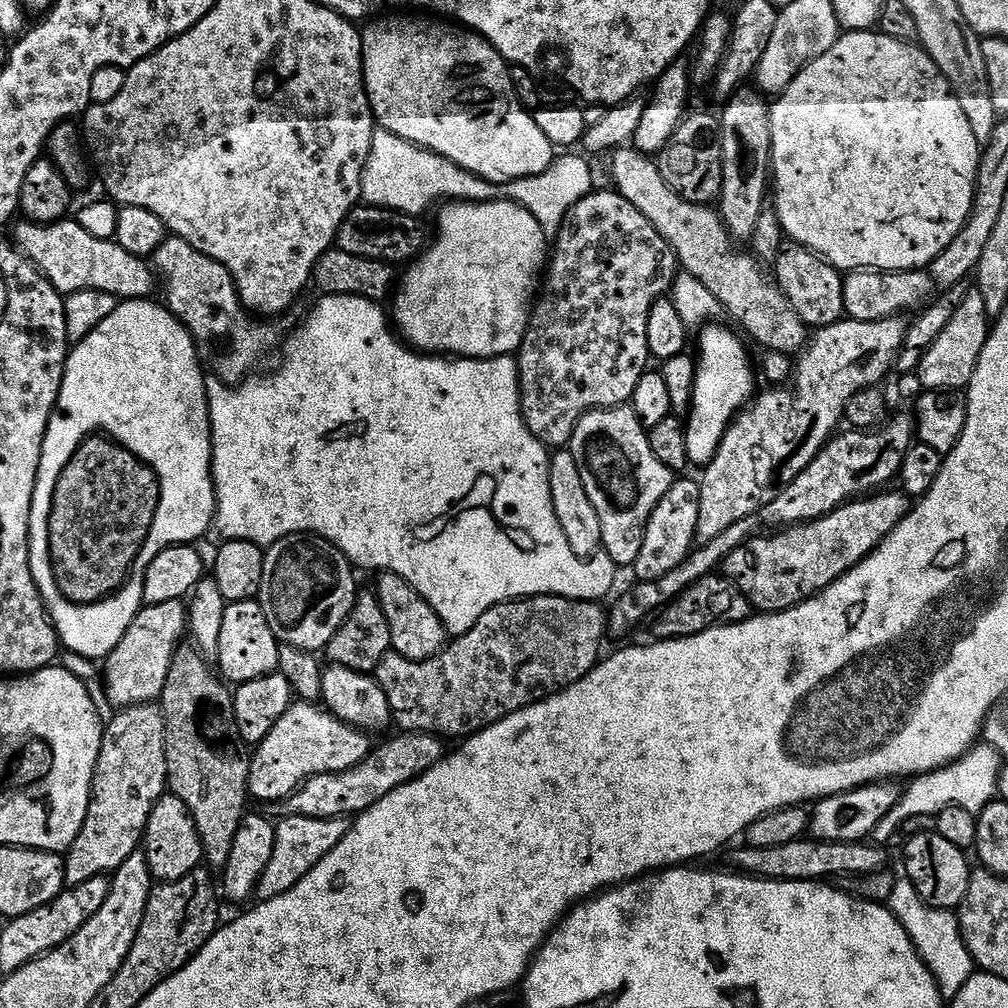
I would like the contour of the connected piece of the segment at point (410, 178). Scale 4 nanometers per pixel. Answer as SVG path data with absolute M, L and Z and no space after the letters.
M377 127L372 139L370 158L362 174L360 195L365 205L374 208L389 208L392 212L407 212L417 218L423 217L424 211L435 200L455 202L457 200L509 200L534 214L544 227L545 233L555 233L564 224L572 207L593 191L592 168L580 156L560 156L553 159L550 167L542 174L511 180L504 184L491 184L466 170L462 170L445 156L434 154L416 144L406 142L384 128Z

